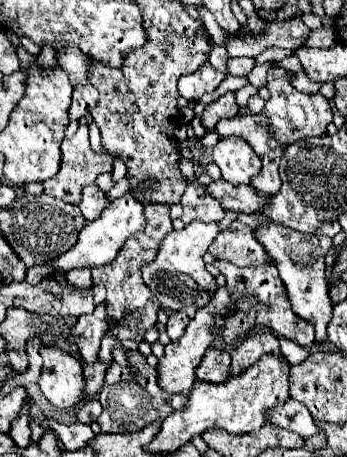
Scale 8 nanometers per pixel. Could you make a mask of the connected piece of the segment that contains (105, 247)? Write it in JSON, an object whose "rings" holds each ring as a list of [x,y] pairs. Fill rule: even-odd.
{"rings":[[[125,193],[123,197],[115,199],[115,201],[101,213],[99,219],[87,223],[87,225],[79,231],[77,243],[75,243],[69,251],[65,251],[63,255],[59,255],[57,259],[51,261],[51,267],[53,267],[55,271],[49,273],[49,275],[55,277],[57,271],[65,275],[65,273],[71,271],[71,269],[83,269],[83,267],[93,269],[93,267],[99,267],[99,265],[109,263],[109,261],[117,255],[117,251],[121,249],[121,245],[129,239],[129,235],[133,235],[133,233],[145,229],[143,207],[145,207],[145,205],[143,205],[141,201],[137,201],[135,197],[131,197],[131,193]]]}

